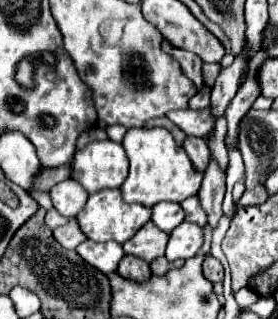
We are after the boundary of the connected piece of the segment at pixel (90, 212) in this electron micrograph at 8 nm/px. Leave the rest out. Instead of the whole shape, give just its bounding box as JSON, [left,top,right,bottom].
[77,189,151,243]

